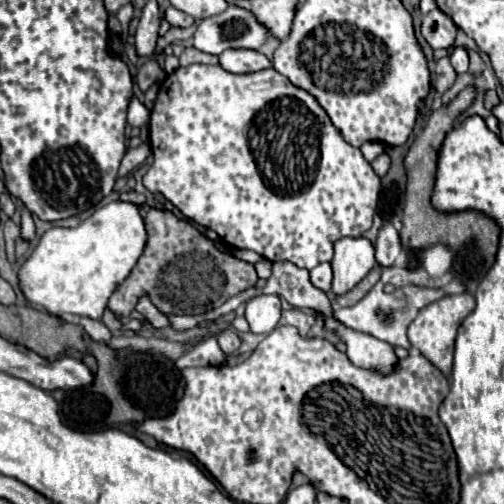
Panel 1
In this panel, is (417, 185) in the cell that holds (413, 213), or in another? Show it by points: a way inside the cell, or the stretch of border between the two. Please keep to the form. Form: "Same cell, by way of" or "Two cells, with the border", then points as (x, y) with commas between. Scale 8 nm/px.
Same cell, by way of (418, 199)

